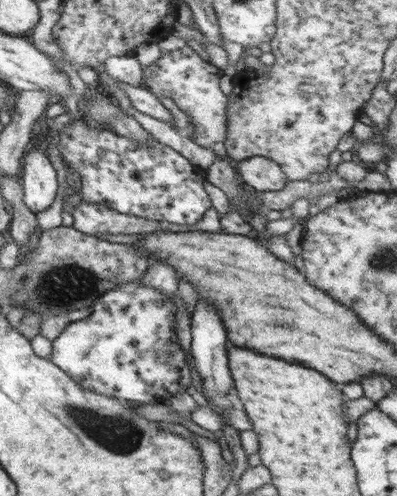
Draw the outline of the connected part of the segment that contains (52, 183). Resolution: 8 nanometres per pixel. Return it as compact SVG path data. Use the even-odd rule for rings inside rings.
M39 149L24 154L20 175L24 205L36 215L50 207L58 194L58 176L48 156Z

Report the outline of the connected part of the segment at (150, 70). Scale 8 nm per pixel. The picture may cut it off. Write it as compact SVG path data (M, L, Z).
M182 44L179 48L162 53L162 57L151 66L144 67L142 80L147 90L157 98L168 97L186 114L192 117L195 133L192 140L204 147L211 147L216 158L228 157L225 148L227 138L226 104L228 101L222 88L222 72L209 62L204 62L192 48Z

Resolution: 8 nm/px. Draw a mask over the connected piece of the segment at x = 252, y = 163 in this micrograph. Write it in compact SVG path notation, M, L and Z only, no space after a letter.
M263 156L246 158L235 166L243 184L260 193L282 190L288 181L279 164Z

